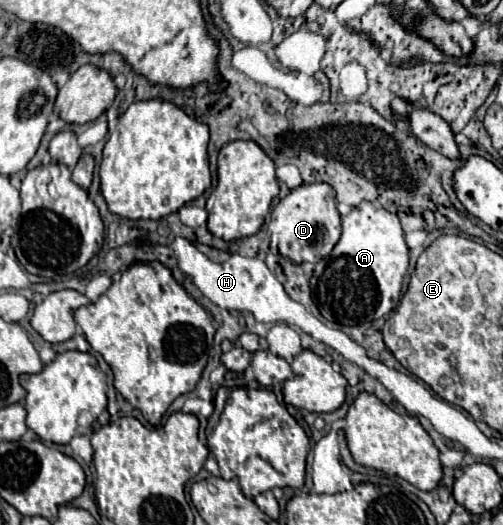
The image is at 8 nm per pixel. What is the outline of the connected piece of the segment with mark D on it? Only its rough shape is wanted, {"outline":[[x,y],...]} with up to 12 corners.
{"outline":[[301,184],[271,212],[279,254],[329,256],[341,234],[335,190]]}

